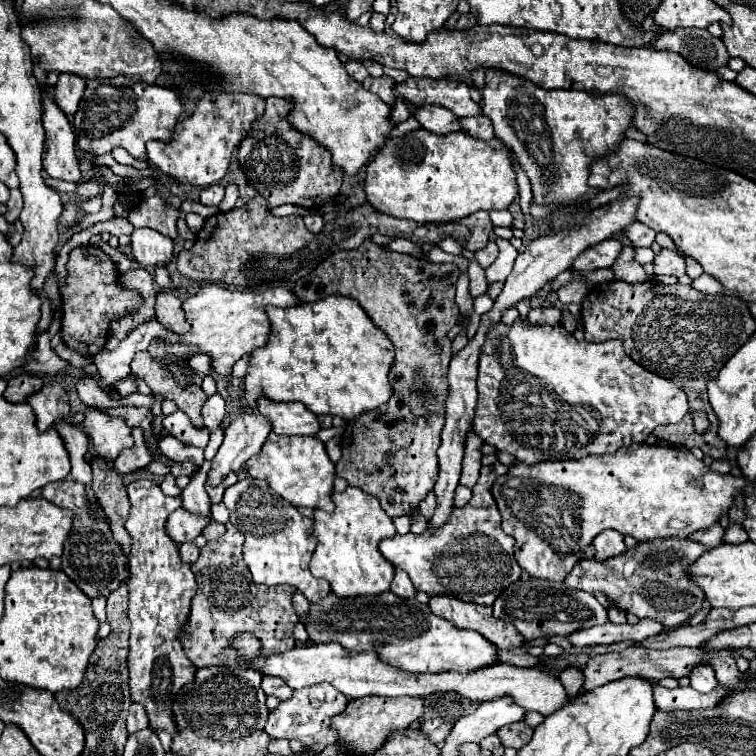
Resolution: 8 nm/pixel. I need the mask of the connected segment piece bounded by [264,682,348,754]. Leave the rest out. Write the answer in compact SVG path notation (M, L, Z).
M326 682L318 686L302 688L302 690L296 690L290 700L280 702L280 706L270 712L264 730L266 734L270 734L270 738L288 738L288 740L296 738L304 746L310 746L310 750L316 754L334 742L334 730L330 730L330 718L340 714L346 708L346 704L348 704L348 698L336 692Z

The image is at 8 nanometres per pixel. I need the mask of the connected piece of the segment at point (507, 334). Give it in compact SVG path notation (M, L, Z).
M520 318L514 326L504 326L502 322L494 326L482 346L474 430L486 444L530 466L536 462L576 460L590 454L612 454L622 446L642 444L656 426L680 422L686 412L684 390L672 380L644 370L626 356L622 344L616 340L604 344L578 342L564 326L528 326Z

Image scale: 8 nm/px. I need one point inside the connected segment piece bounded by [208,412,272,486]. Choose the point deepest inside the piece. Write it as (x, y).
(244, 437)

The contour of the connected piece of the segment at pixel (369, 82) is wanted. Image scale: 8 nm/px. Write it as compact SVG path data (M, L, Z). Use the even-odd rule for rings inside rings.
M368 76L362 86L368 90L368 92L374 92L378 94L386 104L394 104L396 100L396 94L394 94L394 80L390 76L380 76L380 78L374 78L374 76Z

